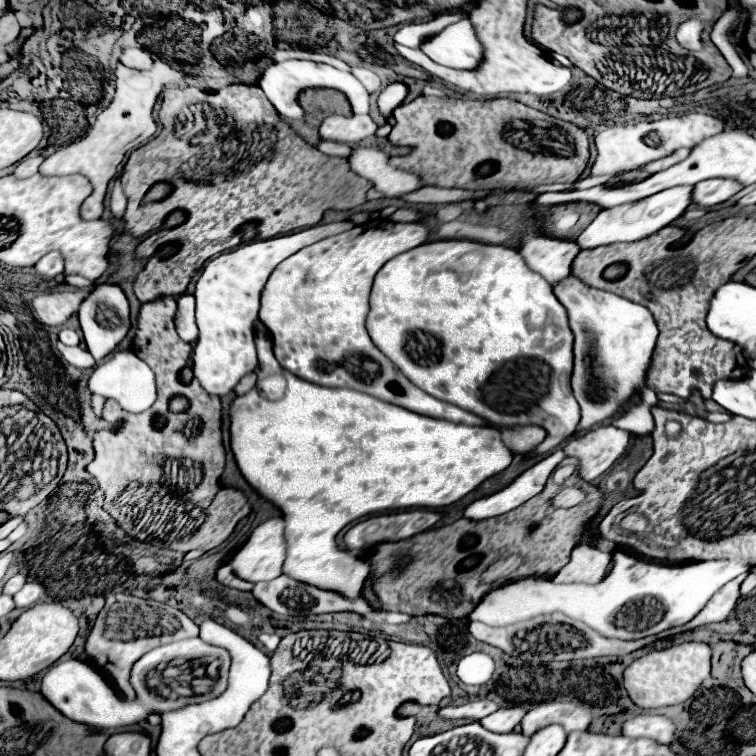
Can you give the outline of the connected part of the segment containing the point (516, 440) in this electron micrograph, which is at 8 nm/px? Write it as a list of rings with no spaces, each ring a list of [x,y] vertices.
[[[525,426],[525,428],[515,428],[515,432],[513,430],[501,430],[501,432],[503,432],[509,448],[515,454],[529,452],[531,448],[541,444],[545,438],[545,430],[539,426]]]

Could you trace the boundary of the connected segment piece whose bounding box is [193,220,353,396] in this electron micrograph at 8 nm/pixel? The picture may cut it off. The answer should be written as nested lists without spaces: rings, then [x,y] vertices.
[[[349,220],[333,222],[333,224],[317,224],[301,232],[243,244],[235,250],[229,250],[211,258],[201,278],[197,280],[197,286],[193,292],[197,300],[195,316],[199,326],[199,338],[193,348],[193,374],[209,394],[227,396],[229,392],[233,392],[233,388],[245,374],[257,368],[253,322],[257,320],[261,290],[269,274],[273,272],[273,268],[279,262],[283,262],[287,256],[295,254],[299,248],[305,248],[327,236],[345,232],[351,226],[353,224]]]

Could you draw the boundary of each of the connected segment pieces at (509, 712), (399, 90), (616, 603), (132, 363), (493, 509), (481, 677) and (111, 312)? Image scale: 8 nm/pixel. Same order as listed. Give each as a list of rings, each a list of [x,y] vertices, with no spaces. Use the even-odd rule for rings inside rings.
[[[513,706],[513,708],[501,708],[493,714],[489,714],[487,718],[481,720],[481,724],[491,730],[491,732],[499,732],[499,734],[505,734],[505,732],[513,732],[521,718],[525,716],[525,708],[521,706]]]
[[[396,82],[389,84],[380,93],[377,100],[377,105],[381,115],[385,119],[388,119],[393,110],[403,102],[407,93],[408,89],[403,83]]]
[[[623,550],[613,552],[611,572],[595,586],[553,584],[547,578],[521,578],[491,590],[469,616],[489,626],[509,626],[541,614],[563,612],[585,622],[603,636],[639,640],[693,620],[711,596],[749,568],[737,560],[707,560],[687,564],[655,564]]]
[[[133,348],[117,350],[109,360],[95,366],[95,372],[89,378],[89,390],[105,398],[117,400],[127,412],[145,412],[155,402],[155,374],[147,364],[133,352]]]
[[[557,448],[555,452],[541,458],[537,464],[533,464],[529,470],[525,470],[507,488],[491,494],[487,498],[479,498],[479,500],[473,500],[471,504],[467,504],[465,518],[487,520],[487,518],[495,518],[495,516],[501,516],[501,514],[507,514],[507,512],[519,508],[521,504],[525,504],[527,500],[531,500],[533,496],[543,492],[549,476],[565,458],[567,458],[565,452],[561,448]]]
[[[485,652],[463,656],[457,664],[457,676],[463,684],[485,684],[495,672],[495,660]]]
[[[112,283],[96,284],[94,290],[80,305],[78,318],[81,330],[83,330],[85,344],[87,344],[87,350],[93,354],[93,358],[95,358],[97,362],[101,362],[107,354],[111,354],[111,352],[117,348],[117,344],[119,344],[119,342],[127,336],[127,332],[129,332],[129,326],[131,326],[131,322],[129,322],[129,301],[120,285]],[[95,295],[97,295],[97,298],[105,300],[111,305],[97,308],[97,314],[99,314],[99,316],[95,316],[94,312],[96,309],[94,305],[96,303]]]

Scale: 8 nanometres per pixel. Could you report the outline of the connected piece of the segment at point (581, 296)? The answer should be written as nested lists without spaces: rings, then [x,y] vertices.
[[[567,276],[561,284],[555,284],[553,294],[565,306],[569,326],[575,334],[575,370],[571,386],[581,406],[581,422],[575,432],[589,430],[591,426],[611,418],[617,408],[637,390],[649,406],[655,406],[657,396],[645,386],[645,372],[659,334],[651,312],[645,306],[617,294],[591,288],[573,276]]]

